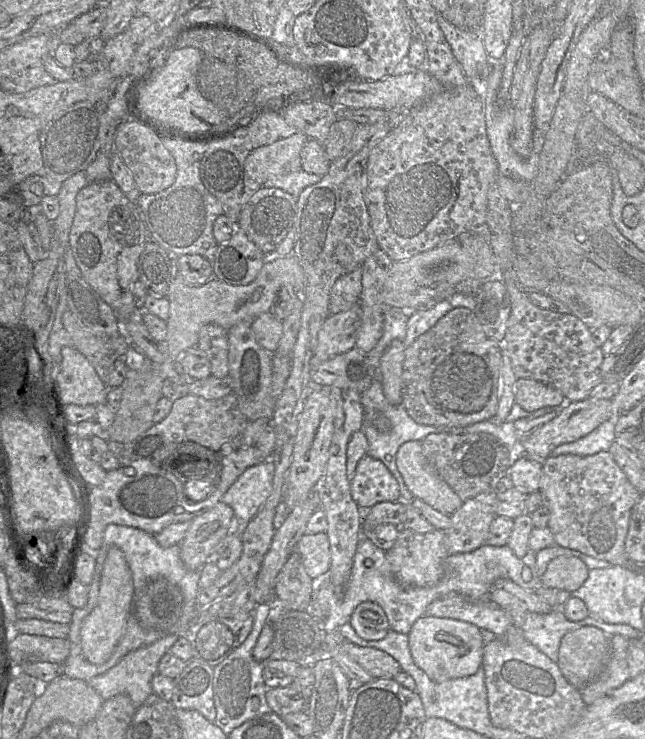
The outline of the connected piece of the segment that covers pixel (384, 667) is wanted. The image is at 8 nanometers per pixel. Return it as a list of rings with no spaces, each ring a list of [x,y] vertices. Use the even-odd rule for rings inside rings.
[[[324,639],[321,649],[324,653],[322,658],[333,658],[337,653],[345,652],[373,679],[391,679],[402,671],[398,661],[388,653],[376,648],[360,647],[346,639],[343,639],[335,648],[328,647]]]

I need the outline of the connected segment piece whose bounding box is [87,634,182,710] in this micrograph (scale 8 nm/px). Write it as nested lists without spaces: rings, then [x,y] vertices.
[[[168,634],[150,645],[133,650],[126,654],[114,667],[87,682],[104,700],[118,694],[126,694],[137,710],[153,693],[151,681],[154,675],[158,673],[160,659],[169,652],[172,645],[181,635]]]

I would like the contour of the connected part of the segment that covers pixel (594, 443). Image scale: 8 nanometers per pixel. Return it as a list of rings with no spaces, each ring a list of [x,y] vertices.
[[[609,419],[601,423],[586,436],[570,443],[557,446],[550,456],[574,454],[589,456],[600,451],[608,451],[615,441],[615,419]]]

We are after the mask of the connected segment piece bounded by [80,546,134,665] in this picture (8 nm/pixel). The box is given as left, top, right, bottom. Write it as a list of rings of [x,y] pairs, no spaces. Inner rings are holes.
[[[116,546],[108,549],[100,576],[98,601],[84,618],[80,629],[82,654],[95,665],[105,663],[118,645],[129,614],[133,611],[134,586],[132,573],[123,552]]]

